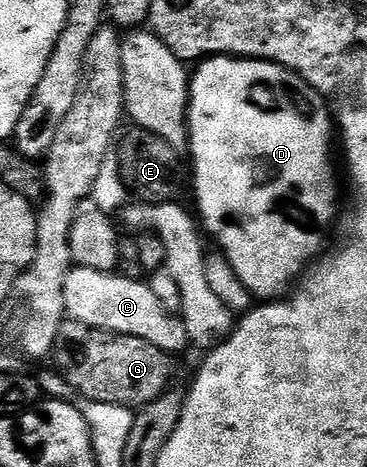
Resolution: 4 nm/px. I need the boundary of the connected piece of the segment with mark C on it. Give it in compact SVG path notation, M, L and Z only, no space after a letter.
M71 268L64 279L64 303L69 320L79 321L93 329L144 339L171 355L178 355L182 348L187 348L190 340L181 316L164 308L160 299L152 295L145 280L133 281L130 277L117 275L114 271Z

